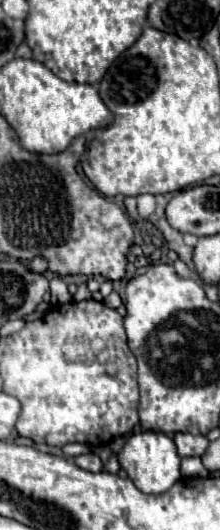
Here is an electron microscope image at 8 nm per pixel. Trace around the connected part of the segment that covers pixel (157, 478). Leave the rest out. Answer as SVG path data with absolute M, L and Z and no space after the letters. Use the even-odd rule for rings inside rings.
M141 430L135 432L127 438L123 450L119 452L119 464L127 472L127 476L133 480L133 484L147 494L161 494L167 492L179 478L179 464L181 458L177 454L175 442L171 436L163 432L151 432L151 430Z

